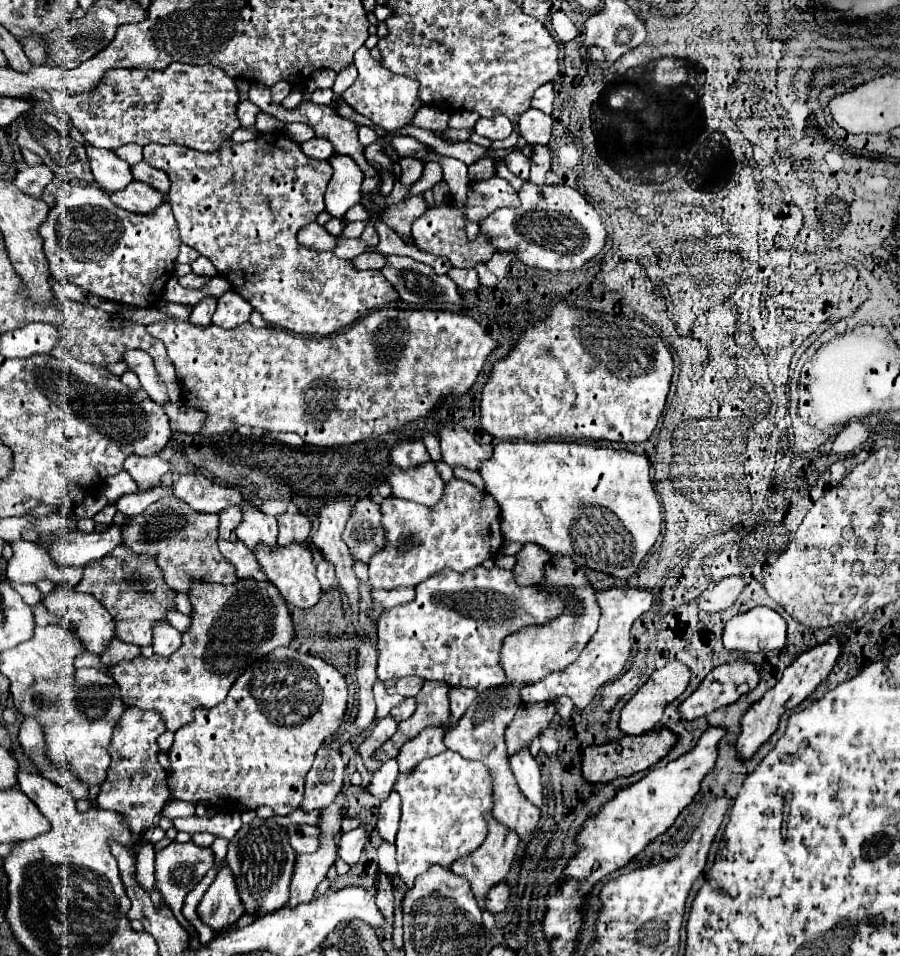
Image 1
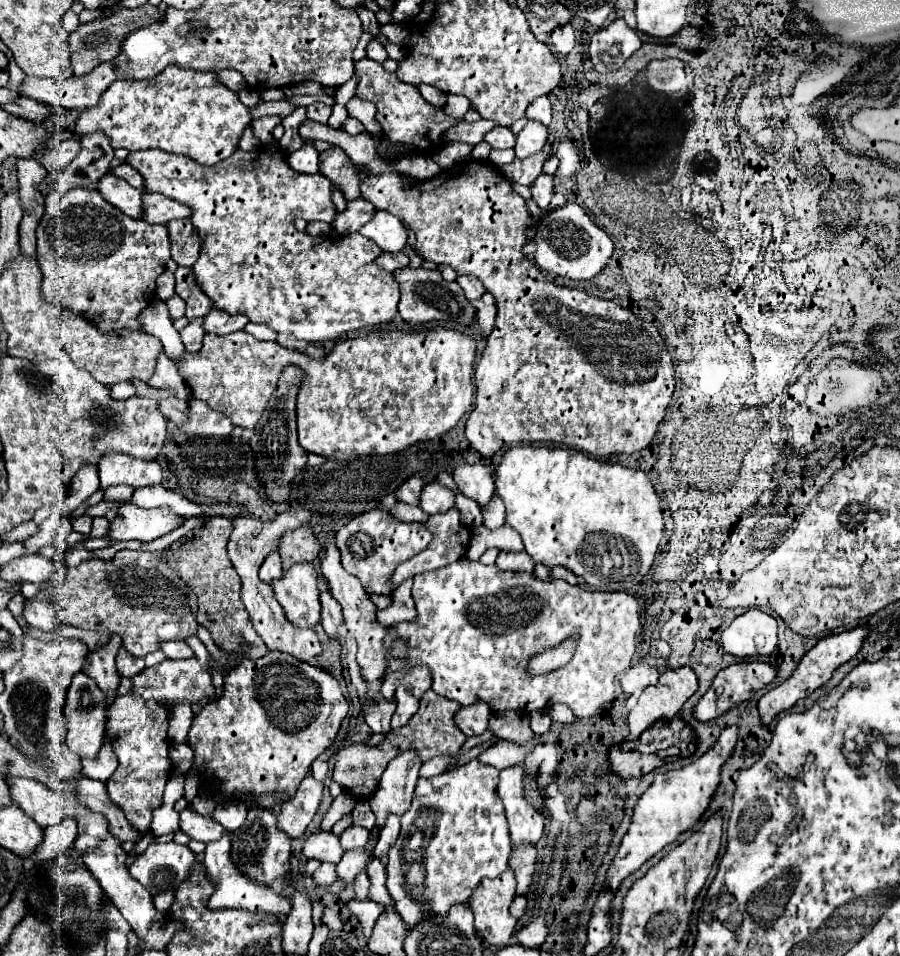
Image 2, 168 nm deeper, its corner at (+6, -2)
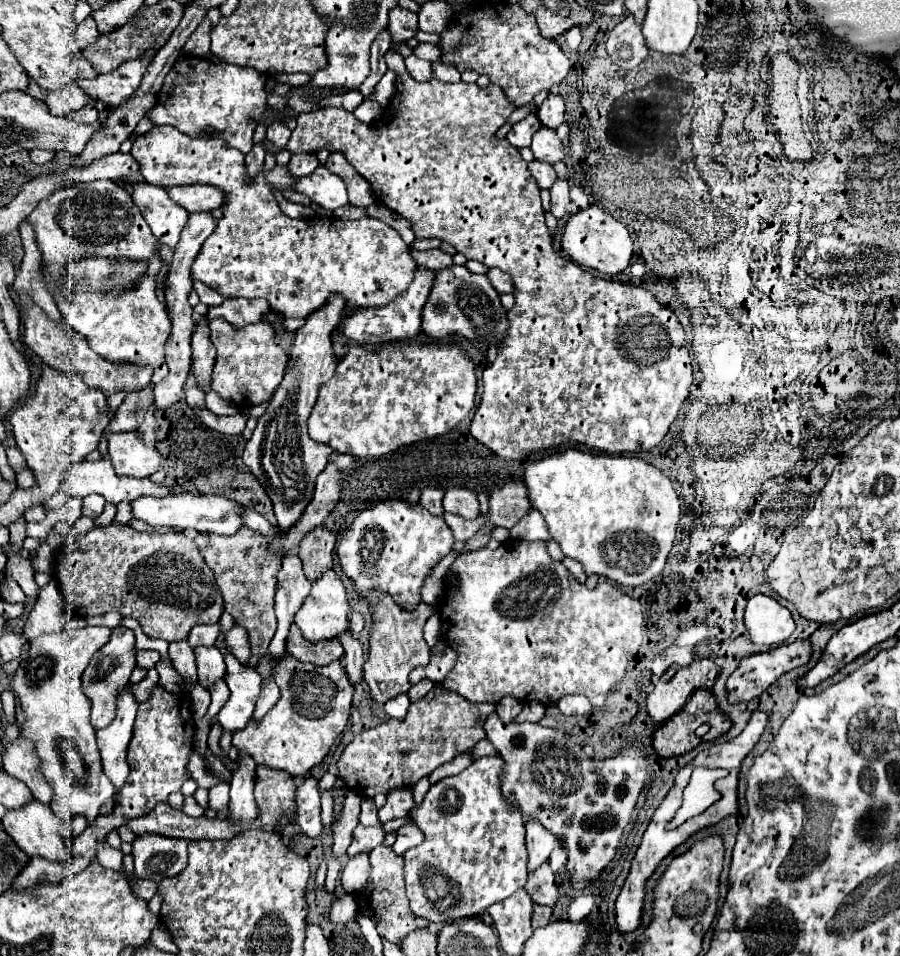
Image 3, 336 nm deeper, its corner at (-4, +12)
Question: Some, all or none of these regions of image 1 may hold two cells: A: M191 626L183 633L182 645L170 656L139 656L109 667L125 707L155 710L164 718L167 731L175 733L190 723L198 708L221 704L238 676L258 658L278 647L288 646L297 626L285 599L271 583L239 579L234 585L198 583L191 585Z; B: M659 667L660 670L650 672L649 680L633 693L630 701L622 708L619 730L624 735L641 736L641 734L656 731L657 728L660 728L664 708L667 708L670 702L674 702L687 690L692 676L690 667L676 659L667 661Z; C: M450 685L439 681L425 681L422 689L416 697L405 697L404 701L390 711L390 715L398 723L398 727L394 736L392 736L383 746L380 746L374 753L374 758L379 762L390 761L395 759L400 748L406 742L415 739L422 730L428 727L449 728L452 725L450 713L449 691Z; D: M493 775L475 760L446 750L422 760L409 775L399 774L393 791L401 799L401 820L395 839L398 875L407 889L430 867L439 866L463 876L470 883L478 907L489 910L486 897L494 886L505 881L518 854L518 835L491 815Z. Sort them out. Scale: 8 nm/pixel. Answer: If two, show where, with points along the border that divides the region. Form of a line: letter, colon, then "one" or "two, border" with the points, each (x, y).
A: one
B: one
C: two, border (415, 697), (415, 709), (412, 715), (398, 723)
D: two, border (490, 815), (487, 817), (488, 835), (484, 842), (470, 855), (460, 858), (451, 870)

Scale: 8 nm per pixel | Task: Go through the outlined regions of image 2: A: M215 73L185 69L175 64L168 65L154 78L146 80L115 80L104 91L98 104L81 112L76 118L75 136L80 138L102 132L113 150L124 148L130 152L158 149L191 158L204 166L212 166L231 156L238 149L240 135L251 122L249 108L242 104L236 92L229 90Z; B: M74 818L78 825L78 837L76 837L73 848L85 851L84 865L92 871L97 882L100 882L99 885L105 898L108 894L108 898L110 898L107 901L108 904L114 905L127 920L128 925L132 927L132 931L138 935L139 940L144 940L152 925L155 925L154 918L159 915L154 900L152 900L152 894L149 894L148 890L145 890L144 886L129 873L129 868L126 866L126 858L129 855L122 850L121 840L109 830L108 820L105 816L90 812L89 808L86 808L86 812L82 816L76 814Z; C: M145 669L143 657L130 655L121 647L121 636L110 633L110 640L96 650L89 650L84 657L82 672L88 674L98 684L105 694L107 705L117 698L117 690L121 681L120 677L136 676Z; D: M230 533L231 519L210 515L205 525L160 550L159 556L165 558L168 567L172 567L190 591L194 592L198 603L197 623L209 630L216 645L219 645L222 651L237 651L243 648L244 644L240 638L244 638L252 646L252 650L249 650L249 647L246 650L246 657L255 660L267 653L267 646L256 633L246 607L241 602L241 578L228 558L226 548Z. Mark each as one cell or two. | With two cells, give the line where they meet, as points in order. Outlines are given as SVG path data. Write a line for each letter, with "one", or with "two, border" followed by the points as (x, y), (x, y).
A: one
B: one
C: two, border (121, 647), (116, 652), (114, 658), (115, 670), (120, 676)
D: one

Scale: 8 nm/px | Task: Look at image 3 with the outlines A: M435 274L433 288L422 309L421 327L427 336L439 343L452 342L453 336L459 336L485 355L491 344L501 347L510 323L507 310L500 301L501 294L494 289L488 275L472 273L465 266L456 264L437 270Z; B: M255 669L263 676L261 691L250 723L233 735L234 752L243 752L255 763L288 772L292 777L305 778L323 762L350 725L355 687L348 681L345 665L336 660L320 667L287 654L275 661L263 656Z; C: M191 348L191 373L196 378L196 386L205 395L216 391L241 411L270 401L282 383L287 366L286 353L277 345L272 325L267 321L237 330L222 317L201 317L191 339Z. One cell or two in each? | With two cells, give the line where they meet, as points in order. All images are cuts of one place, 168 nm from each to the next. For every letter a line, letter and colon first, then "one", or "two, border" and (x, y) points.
A: one
B: two, border (263, 679), (272, 676), (280, 695), (277, 702), (260, 720), (257, 722), (251, 719)
C: two, border (209, 318), (207, 321), (208, 337), (216, 351), (215, 360), (210, 372), (213, 390)

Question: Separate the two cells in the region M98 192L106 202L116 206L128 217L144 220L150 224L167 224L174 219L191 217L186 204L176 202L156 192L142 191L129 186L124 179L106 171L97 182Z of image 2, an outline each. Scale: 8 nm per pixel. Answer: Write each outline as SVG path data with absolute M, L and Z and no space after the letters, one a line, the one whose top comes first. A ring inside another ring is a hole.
M106 171L97 182L98 192L106 202L116 206L128 217L143 218L143 191L129 186L124 179L117 178L112 171Z
M143 191L143 218L150 224L167 224L174 219L191 217L191 209L186 204L176 202L156 192Z

